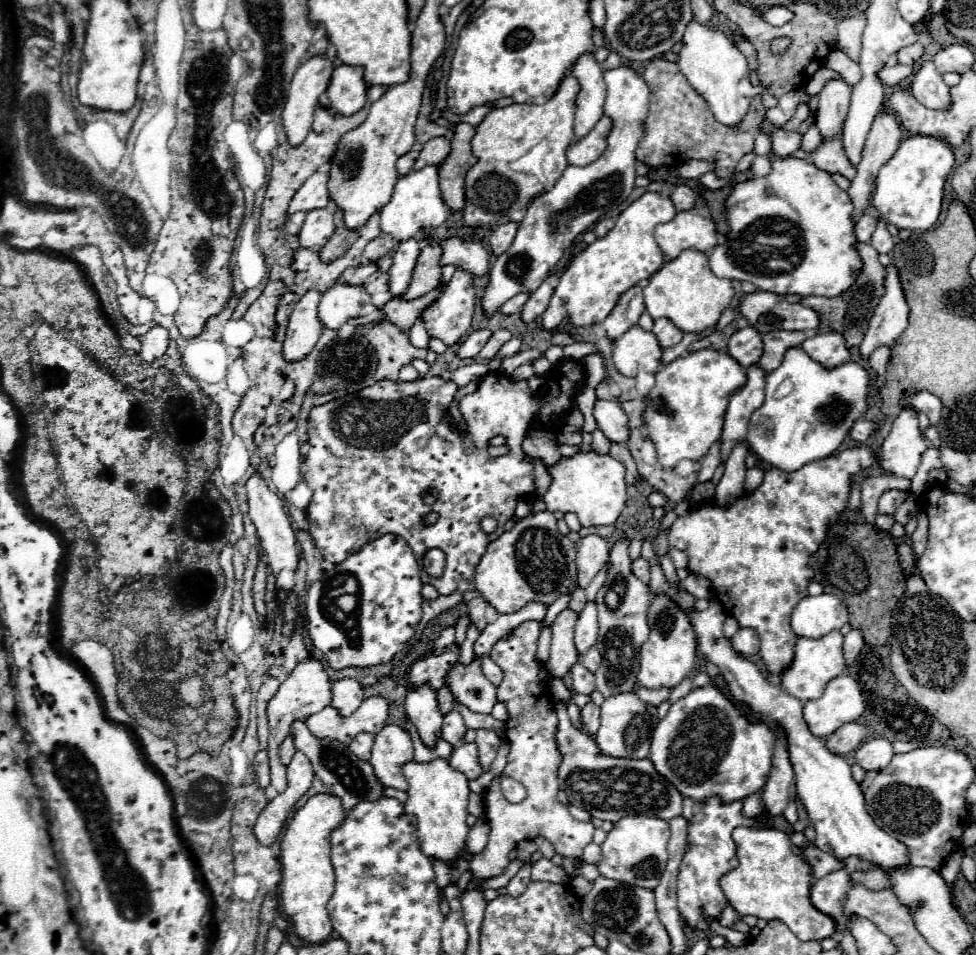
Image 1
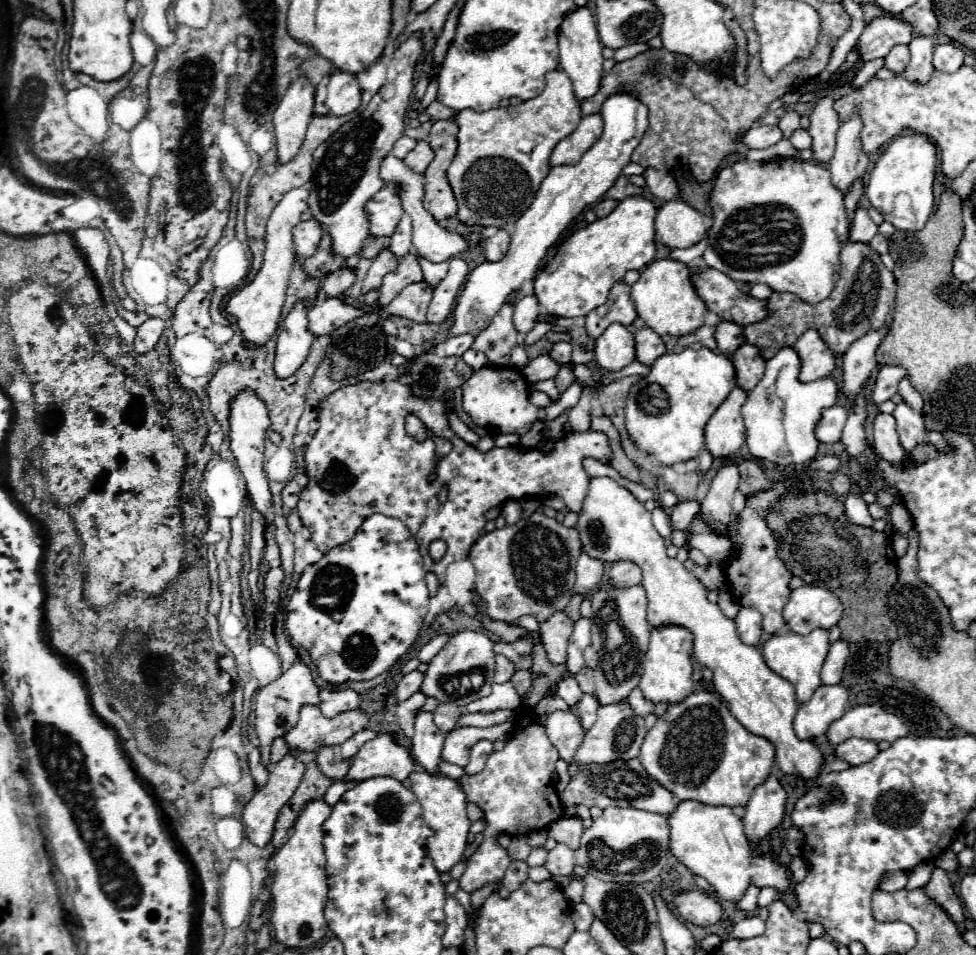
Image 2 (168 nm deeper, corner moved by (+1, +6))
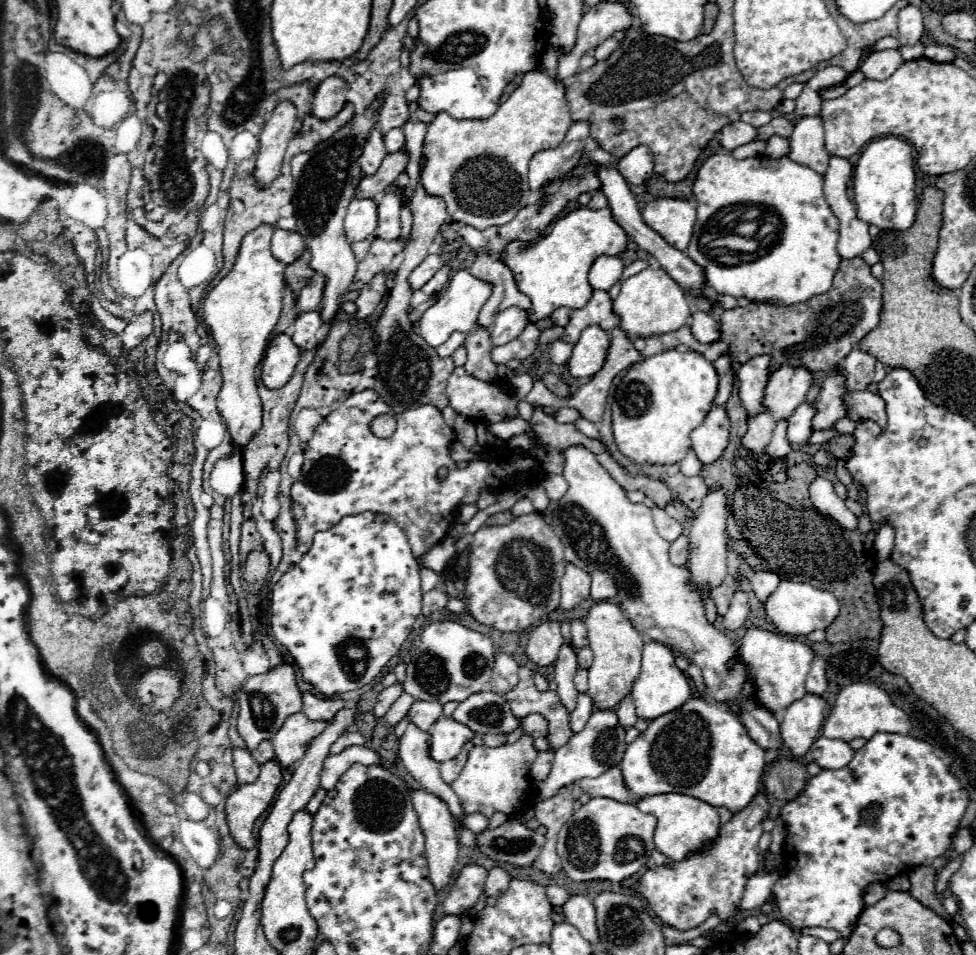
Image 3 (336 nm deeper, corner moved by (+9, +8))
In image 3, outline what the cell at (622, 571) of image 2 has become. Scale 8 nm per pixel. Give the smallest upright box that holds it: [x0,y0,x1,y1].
[590,572,616,602]

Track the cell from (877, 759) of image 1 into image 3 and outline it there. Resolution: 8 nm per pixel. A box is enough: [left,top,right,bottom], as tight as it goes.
[804,736,854,770]

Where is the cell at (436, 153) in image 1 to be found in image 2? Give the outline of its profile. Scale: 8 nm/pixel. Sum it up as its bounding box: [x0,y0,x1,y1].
[404,142,432,172]

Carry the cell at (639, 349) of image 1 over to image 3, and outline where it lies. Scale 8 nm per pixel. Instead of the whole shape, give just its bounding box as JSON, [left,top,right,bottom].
[566,326,610,378]

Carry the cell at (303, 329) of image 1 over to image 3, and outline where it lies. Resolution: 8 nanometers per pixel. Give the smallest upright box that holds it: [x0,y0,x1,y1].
[262,336,300,390]

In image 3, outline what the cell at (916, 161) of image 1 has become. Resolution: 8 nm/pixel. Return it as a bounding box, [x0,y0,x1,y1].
[854,136,916,230]

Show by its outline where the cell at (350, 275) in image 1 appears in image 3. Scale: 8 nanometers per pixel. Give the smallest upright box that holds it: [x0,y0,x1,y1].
[296,274,324,312]

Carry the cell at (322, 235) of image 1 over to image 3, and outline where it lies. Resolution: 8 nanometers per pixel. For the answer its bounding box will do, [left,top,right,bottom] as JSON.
[272,228,304,264]

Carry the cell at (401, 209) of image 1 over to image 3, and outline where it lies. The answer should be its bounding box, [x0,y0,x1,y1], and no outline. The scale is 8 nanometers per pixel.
[344,198,378,242]

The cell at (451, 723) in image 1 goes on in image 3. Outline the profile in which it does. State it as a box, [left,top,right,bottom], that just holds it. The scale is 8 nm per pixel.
[408,700,442,730]

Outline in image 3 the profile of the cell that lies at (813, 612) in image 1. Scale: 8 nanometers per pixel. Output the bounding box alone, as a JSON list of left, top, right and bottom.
[764,580,840,636]

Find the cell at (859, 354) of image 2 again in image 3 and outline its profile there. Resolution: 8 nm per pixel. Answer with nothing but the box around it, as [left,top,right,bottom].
[812,376,846,430]

